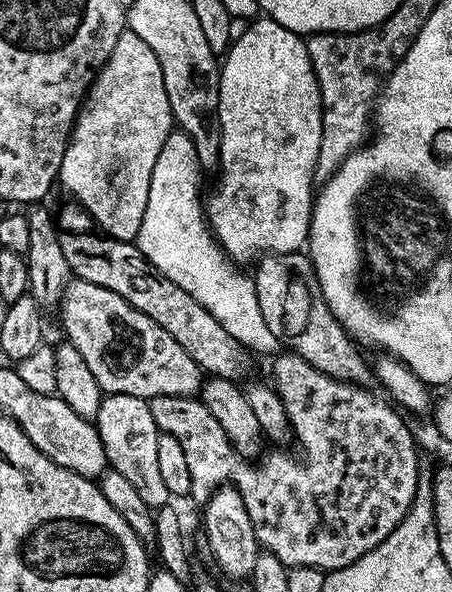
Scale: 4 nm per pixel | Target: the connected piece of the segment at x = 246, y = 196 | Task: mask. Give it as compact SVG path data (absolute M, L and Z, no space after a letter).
M255 19L250 22L251 25L243 34L236 36L231 42L230 49L227 50L225 56L221 61L221 68L219 71L219 130L221 131L221 155L219 156L219 168L217 170L217 176L219 176L219 186L212 191L211 194L206 194L205 197L205 216L207 223L211 227L211 232L214 233L216 241L219 242L219 248L236 263L242 263L242 261L254 262L260 255L270 255L272 253L297 253L300 252L306 246L307 236L311 230L311 206L313 204L313 190L317 185L317 178L315 176L315 168L317 167L317 155L319 154L319 148L321 147L321 127L323 126L323 104L321 103L321 95L319 94L319 84L317 83L317 75L313 71L311 66L311 60L309 59L309 51L307 50L306 40L300 34L289 31L285 27L281 27L281 23L270 19Z

